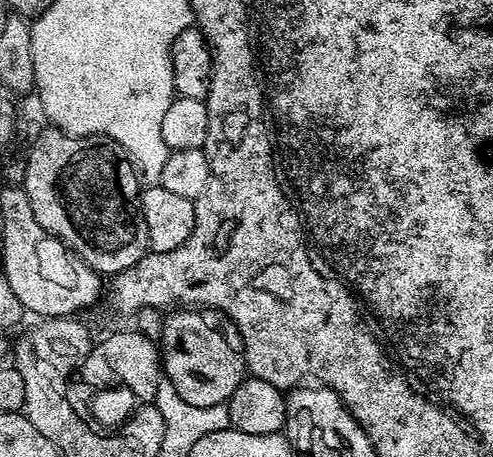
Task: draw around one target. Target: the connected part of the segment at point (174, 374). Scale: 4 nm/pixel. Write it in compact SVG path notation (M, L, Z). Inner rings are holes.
M174 310L162 324L160 359L165 379L188 406L226 404L248 369L243 353L233 348L198 310ZM238 351L238 352L237 352Z

